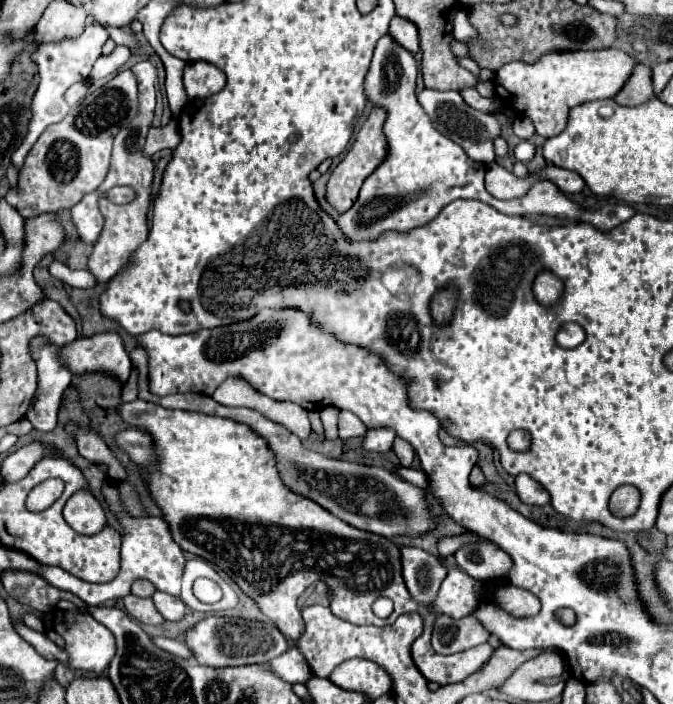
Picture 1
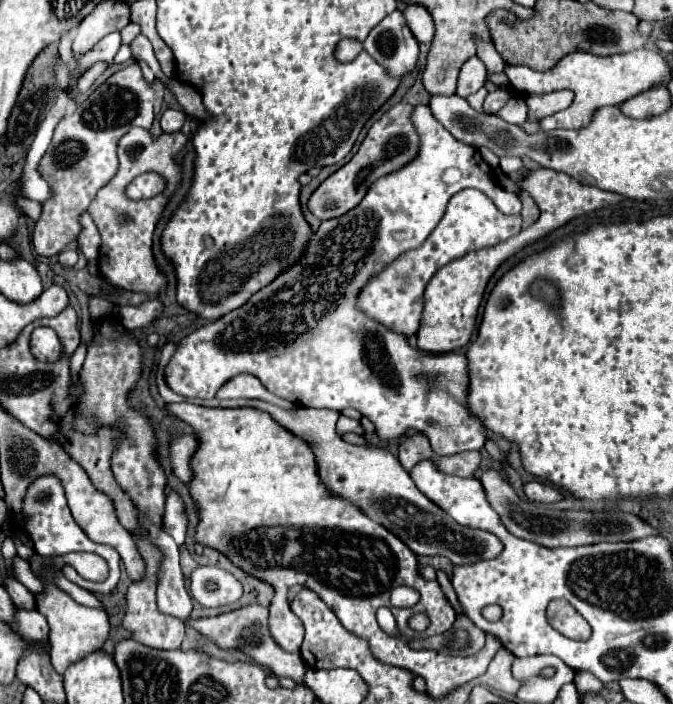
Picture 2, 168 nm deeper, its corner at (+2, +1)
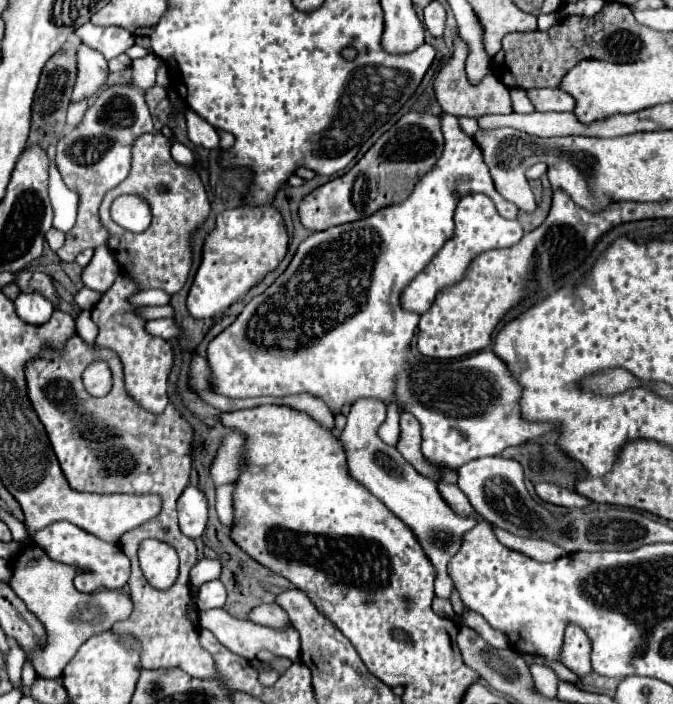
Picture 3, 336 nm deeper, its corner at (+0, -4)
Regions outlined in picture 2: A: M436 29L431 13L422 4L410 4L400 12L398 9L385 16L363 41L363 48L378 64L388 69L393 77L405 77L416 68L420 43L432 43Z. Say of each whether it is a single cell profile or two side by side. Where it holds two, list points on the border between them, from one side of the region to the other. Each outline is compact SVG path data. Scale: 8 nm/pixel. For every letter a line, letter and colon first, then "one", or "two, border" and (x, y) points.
A: two, border (402, 12), (408, 28), (419, 43)

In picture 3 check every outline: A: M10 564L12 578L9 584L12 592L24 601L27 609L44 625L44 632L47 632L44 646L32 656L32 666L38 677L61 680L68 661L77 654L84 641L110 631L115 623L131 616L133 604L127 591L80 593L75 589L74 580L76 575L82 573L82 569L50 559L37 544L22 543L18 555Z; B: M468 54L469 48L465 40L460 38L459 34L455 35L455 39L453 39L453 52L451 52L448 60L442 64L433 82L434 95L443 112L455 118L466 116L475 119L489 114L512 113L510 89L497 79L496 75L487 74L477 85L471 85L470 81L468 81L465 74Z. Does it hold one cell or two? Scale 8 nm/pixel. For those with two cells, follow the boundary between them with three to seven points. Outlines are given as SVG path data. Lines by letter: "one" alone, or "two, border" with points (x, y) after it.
A: one
B: one

